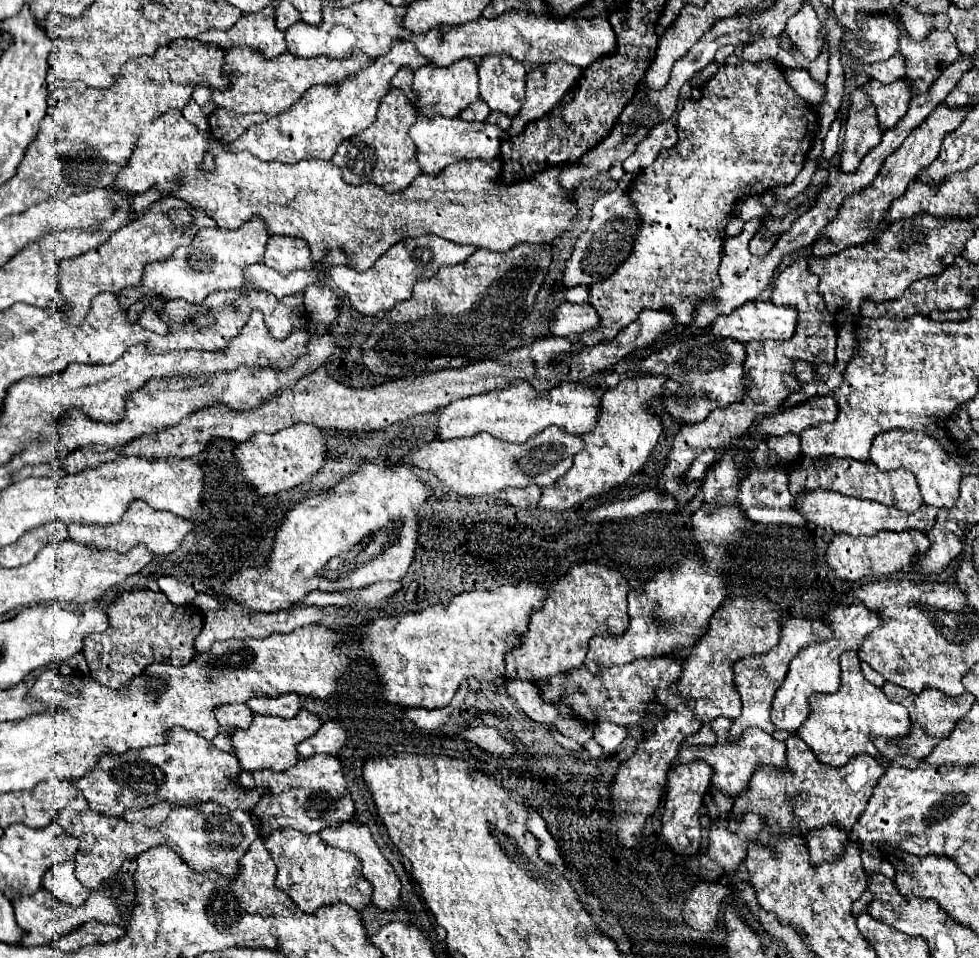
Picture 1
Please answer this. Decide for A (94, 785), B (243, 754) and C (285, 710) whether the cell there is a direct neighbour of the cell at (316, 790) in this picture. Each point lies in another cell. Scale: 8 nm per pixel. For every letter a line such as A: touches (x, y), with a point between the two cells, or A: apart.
A: touches (261, 799)
B: touches (275, 771)
C: apart

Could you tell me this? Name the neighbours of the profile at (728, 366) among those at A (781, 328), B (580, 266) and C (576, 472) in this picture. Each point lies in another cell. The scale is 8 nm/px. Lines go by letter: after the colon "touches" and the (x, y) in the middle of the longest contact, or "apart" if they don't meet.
A: touches (726, 338)
B: apart
C: touches (663, 383)

